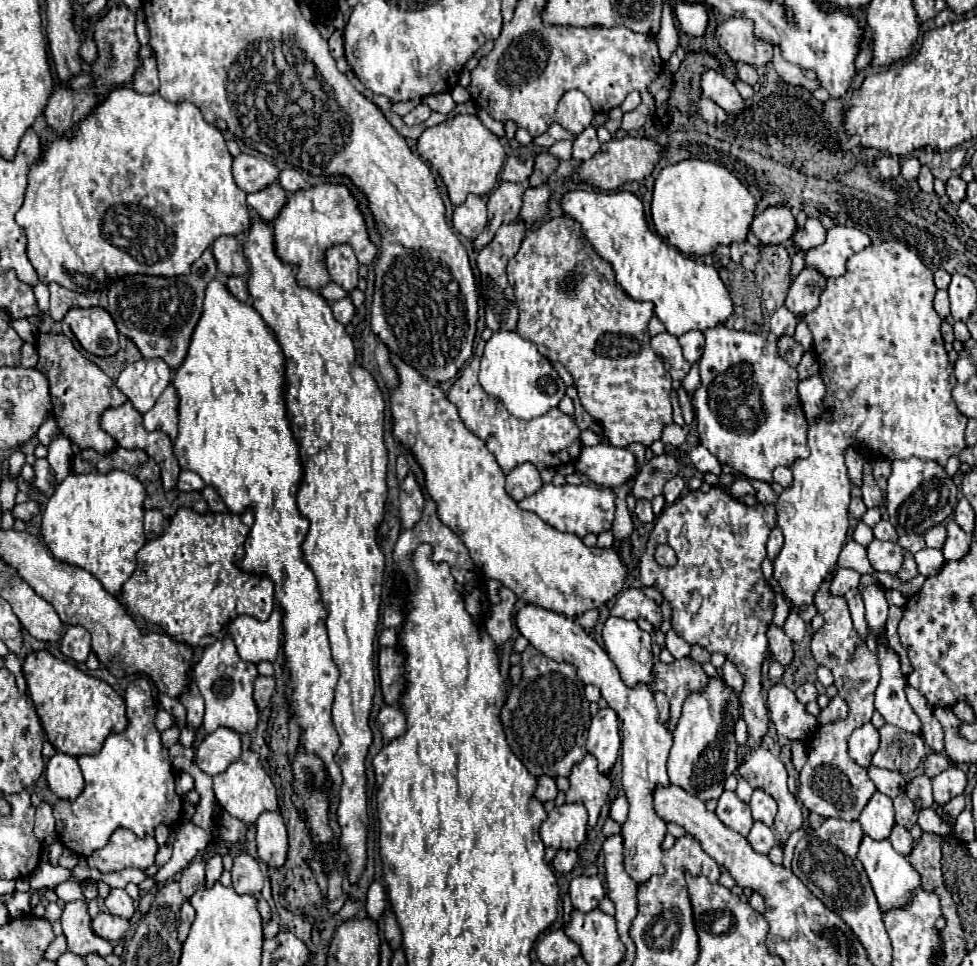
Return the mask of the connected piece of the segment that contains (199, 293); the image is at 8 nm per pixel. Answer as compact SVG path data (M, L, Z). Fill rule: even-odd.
M207 248L201 258L193 264L191 274L163 278L163 276L123 276L119 280L107 282L107 312L115 320L119 334L135 342L145 360L163 358L171 370L181 366L189 340L197 320L203 312L203 298L207 284L217 278L217 264L211 248ZM173 284L173 290L171 290Z

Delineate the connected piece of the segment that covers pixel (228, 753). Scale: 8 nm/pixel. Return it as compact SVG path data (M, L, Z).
M217 728L213 734L207 734L205 740L199 744L195 762L197 766L209 774L215 776L219 772L225 772L233 760L241 756L241 738L231 728Z

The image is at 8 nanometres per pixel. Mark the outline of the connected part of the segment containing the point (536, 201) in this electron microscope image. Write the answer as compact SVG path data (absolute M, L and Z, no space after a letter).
M537 186L537 188L527 188L523 192L523 206L521 206L521 220L525 220L527 224L539 220L545 216L547 212L547 198L549 198L549 188Z

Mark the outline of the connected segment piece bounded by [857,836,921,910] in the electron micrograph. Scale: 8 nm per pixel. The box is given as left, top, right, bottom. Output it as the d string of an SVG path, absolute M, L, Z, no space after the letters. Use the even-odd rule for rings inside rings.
M863 836L857 858L865 866L865 872L867 872L869 880L871 880L871 886L875 890L875 896L879 900L881 910L891 910L891 908L905 906L907 900L911 898L911 894L915 892L915 888L921 886L917 870L909 864L907 856L901 856L899 852L893 850L889 840L873 840L871 836Z

